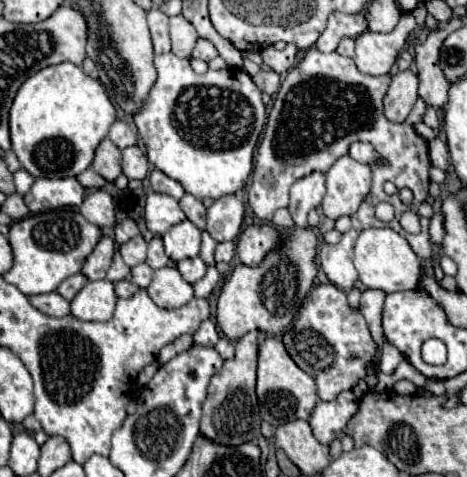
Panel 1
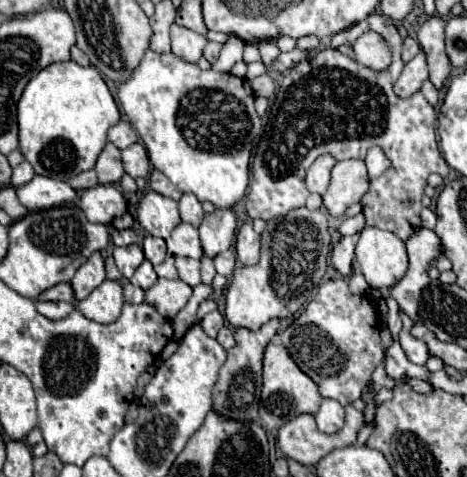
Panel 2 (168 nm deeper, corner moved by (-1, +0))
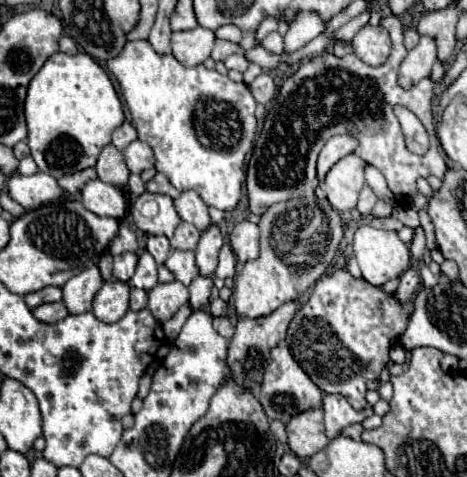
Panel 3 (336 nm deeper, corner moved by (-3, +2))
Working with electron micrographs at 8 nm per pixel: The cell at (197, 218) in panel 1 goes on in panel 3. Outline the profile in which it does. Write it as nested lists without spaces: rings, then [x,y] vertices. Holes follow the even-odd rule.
[[[183,191],[175,199],[175,209],[183,221],[195,225],[199,231],[205,231],[211,225],[207,205],[195,191]]]

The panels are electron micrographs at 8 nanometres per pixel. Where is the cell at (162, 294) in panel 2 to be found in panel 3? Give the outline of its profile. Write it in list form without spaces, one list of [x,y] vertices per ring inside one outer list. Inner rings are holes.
[[[171,281],[171,283],[163,283],[163,285],[159,283],[155,289],[149,291],[147,309],[159,323],[165,323],[187,301],[189,301],[189,291],[183,283],[179,283],[179,281]]]

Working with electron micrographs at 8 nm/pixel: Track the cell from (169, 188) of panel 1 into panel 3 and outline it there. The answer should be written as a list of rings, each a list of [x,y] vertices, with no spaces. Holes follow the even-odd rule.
[[[157,173],[157,175],[147,183],[147,191],[149,191],[149,193],[163,193],[163,195],[169,195],[169,197],[173,197],[173,199],[181,195],[181,191],[177,191],[163,173]]]

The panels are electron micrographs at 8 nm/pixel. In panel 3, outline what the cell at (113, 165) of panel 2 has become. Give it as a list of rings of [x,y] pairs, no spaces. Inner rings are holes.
[[[107,145],[97,159],[97,175],[101,181],[111,183],[115,187],[125,187],[129,181],[129,169],[125,165],[123,153],[119,149],[115,149],[115,145]]]

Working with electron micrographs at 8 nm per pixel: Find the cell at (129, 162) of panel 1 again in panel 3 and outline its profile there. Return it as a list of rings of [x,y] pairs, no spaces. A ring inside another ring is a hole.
[[[133,141],[131,145],[127,145],[123,149],[123,157],[125,157],[125,163],[127,163],[131,173],[141,173],[141,171],[151,169],[155,165],[153,151],[143,141]]]

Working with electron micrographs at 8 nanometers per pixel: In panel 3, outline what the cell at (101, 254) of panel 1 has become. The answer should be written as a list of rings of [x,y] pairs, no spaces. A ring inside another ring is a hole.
[[[89,267],[81,271],[79,275],[71,277],[61,289],[63,289],[63,303],[69,311],[69,315],[79,315],[85,311],[91,311],[91,303],[95,293],[101,289],[103,279],[97,267]]]

